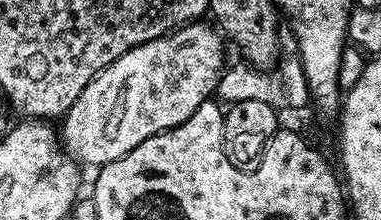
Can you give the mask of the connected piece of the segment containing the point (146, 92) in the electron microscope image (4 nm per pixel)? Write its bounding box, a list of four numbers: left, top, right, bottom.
[63,24,225,168]

